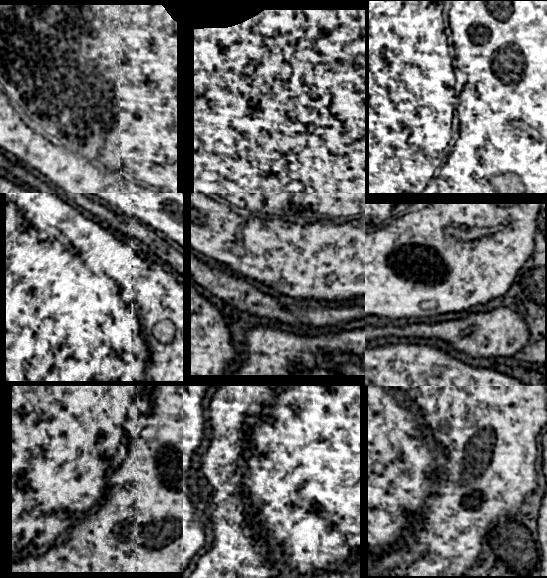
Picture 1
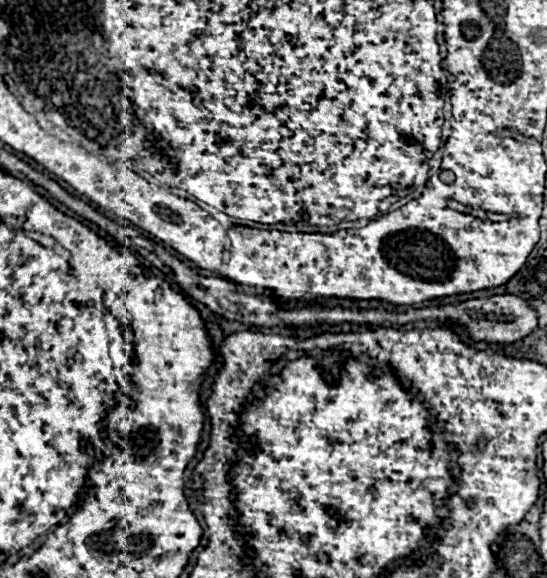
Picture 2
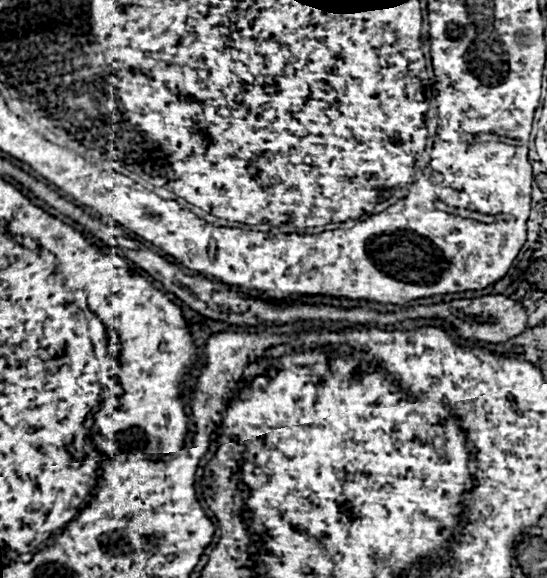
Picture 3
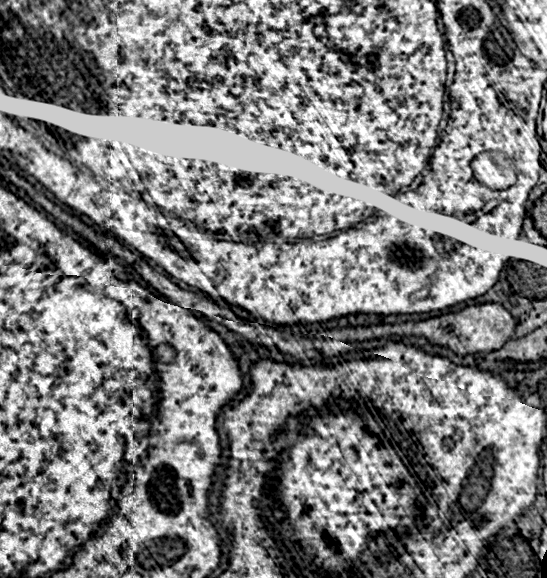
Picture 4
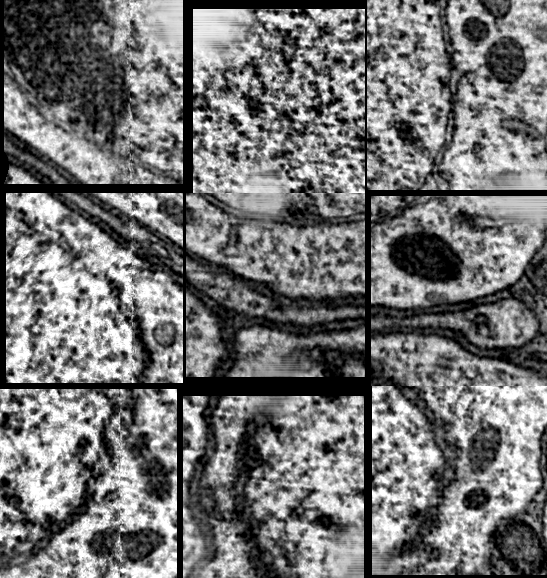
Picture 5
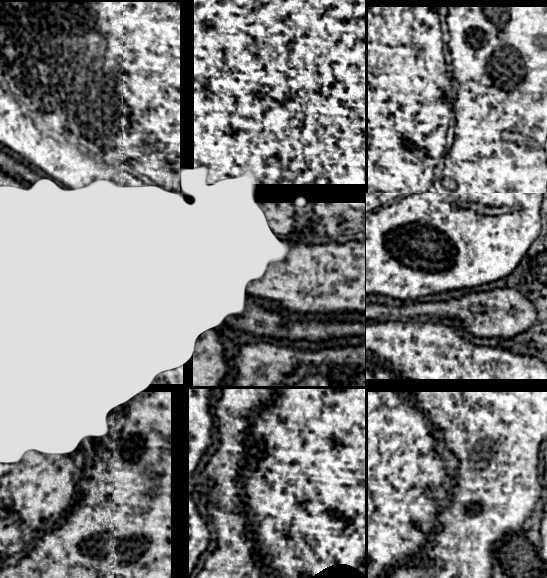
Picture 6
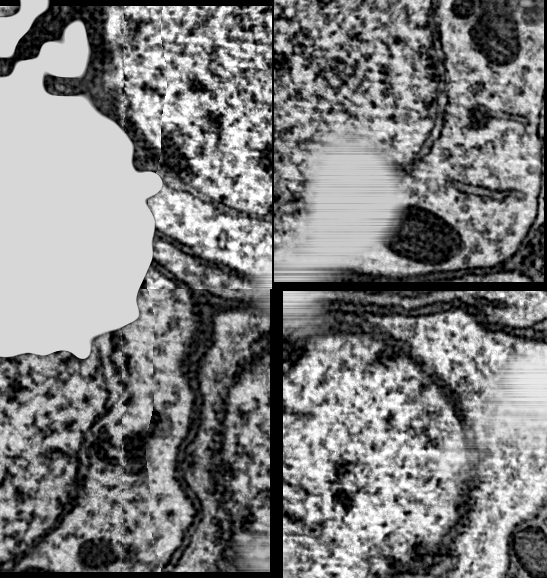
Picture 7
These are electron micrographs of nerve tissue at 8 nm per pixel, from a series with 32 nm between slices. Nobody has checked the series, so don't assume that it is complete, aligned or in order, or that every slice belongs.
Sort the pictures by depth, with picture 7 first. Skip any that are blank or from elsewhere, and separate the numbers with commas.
7, 3, 2, 6, 5, 1, 4

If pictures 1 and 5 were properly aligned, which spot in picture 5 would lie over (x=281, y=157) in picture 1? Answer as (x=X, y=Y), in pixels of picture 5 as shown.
(x=280, y=157)

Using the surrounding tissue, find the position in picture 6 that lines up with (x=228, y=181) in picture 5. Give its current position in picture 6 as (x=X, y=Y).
(x=229, y=163)

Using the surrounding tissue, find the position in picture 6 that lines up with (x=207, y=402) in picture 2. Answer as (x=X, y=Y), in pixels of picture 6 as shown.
(x=213, y=405)

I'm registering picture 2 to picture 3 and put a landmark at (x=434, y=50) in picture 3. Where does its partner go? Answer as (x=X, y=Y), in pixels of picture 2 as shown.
(x=447, y=48)

